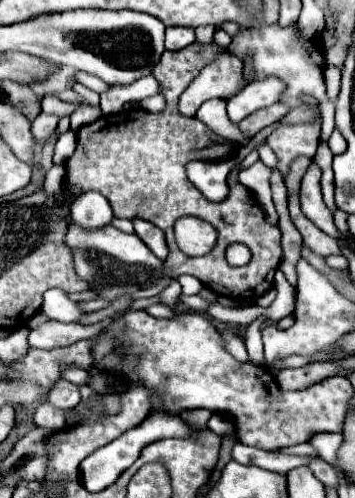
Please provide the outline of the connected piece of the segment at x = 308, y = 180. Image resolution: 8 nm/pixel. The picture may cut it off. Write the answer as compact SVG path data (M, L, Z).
M311 164L307 174L301 180L301 192L299 192L299 200L301 200L301 210L303 214L317 226L321 228L325 234L337 238L339 232L333 224L333 214L327 210L323 196L321 196L321 170L317 164Z

